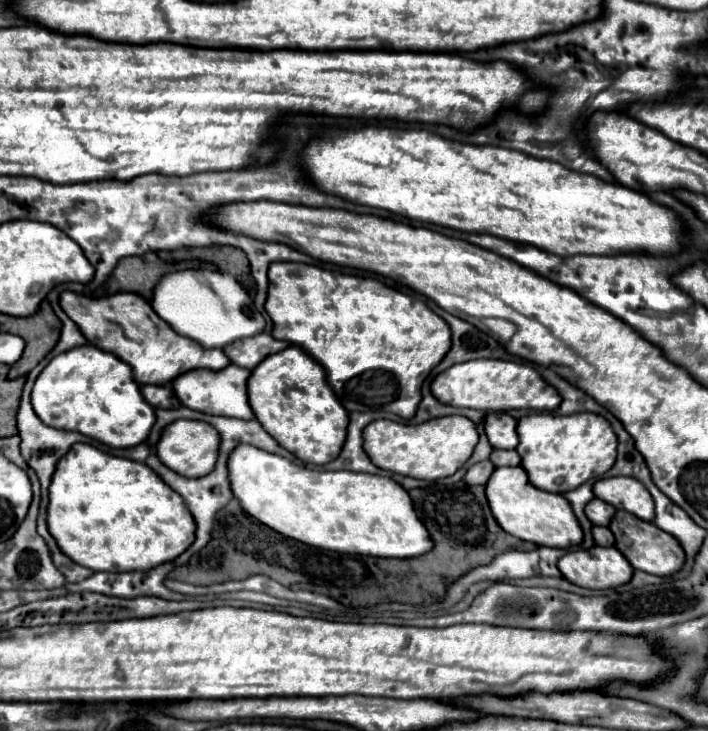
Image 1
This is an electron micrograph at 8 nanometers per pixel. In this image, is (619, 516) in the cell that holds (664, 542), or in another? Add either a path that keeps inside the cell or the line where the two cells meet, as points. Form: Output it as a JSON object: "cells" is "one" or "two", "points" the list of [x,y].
{"cells":"one","points":[[655,542]]}

